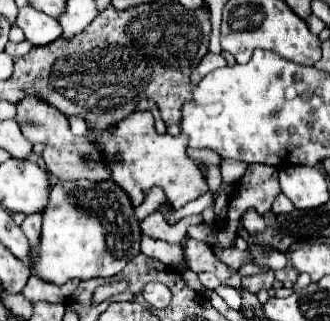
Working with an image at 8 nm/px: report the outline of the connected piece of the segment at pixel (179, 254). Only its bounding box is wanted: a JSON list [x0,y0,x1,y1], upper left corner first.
[141,236,187,272]

